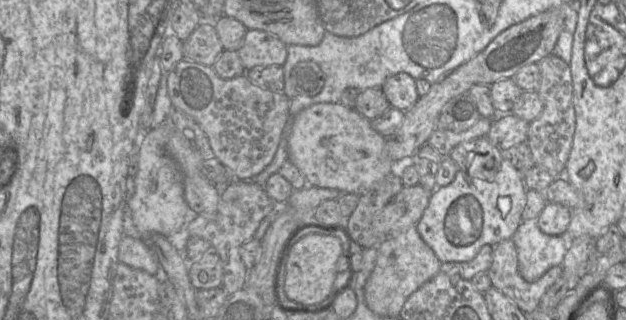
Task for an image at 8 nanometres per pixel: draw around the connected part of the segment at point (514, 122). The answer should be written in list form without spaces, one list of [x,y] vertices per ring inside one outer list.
[[[513,113],[498,114],[487,134],[487,139],[502,152],[527,142],[529,124]]]

